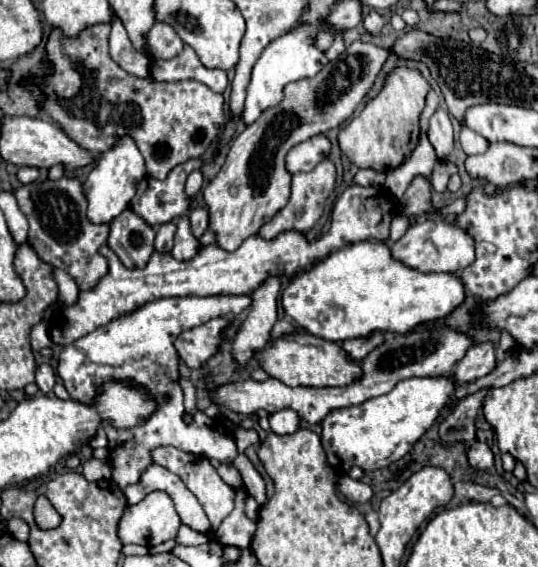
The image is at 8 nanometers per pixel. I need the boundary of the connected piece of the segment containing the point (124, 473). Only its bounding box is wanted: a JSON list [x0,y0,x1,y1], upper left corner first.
[57,296,251,488]

